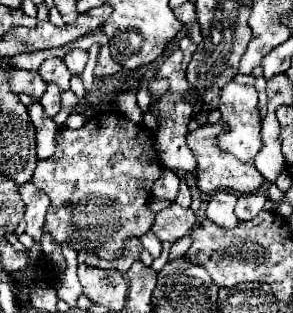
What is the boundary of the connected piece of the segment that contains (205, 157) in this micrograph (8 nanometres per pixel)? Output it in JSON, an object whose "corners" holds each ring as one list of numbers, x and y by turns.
{"corners":[[218,121,216,125,204,125,204,127,188,133,188,147,192,149,192,153,196,157,196,163,198,163,198,177,196,177,198,179,198,189,202,193,208,193,208,195,214,193,214,191,224,191,224,189,230,189,230,191,240,193,240,195,256,193,258,189,262,189,264,177,256,171,254,161,242,163,234,155,218,149,216,137,220,135,220,131,224,131,224,121]]}

